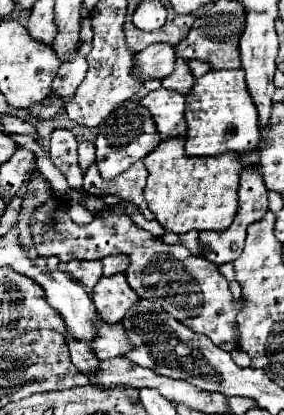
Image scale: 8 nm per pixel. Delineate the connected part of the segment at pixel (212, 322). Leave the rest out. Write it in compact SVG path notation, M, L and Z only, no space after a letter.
M58 196L50 198L50 204L44 204L42 208L38 208L38 212L34 212L34 246L38 248L38 254L48 258L48 256L56 256L60 258L60 262L70 262L70 260L102 260L110 254L126 254L130 256L132 264L126 272L128 276L128 284L130 288L146 300L158 302L166 312L170 312L174 318L178 318L184 326L188 326L190 330L208 336L216 346L222 342L238 342L238 328L234 324L238 310L242 308L242 302L238 302L234 306L232 300L232 292L228 290L228 282L226 278L218 272L216 264L210 264L206 258L194 256L188 248L182 248L180 244L176 246L168 246L162 244L160 240L154 240L150 236L150 232L138 228L130 216L126 216L118 206L106 206L104 210L100 210L94 220L88 226L78 226L70 220L70 216L66 214L68 206L66 202L62 202Z

